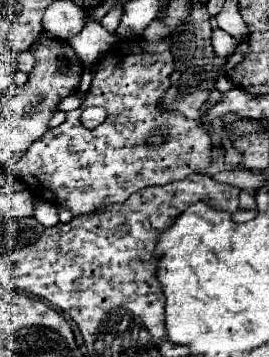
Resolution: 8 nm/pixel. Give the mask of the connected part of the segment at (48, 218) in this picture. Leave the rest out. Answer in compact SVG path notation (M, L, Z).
M37 198L35 200L35 218L45 226L57 226L59 224L59 214L57 214L57 206L43 200L43 198Z

